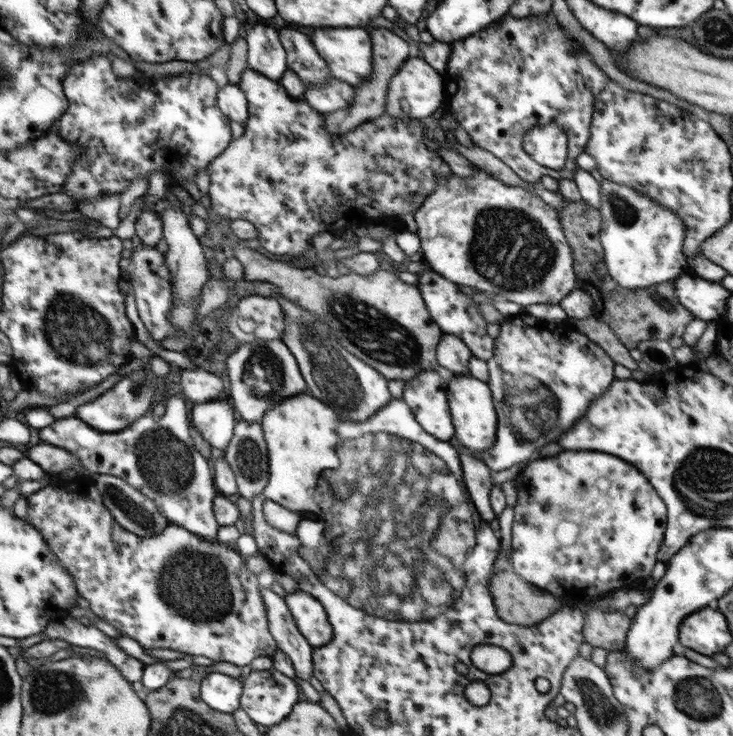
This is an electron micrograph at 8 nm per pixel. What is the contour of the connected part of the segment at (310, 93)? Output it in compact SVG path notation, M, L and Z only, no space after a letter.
M332 76L322 87L305 87L305 101L318 113L328 116L331 112L348 107L356 97L354 93L352 85Z

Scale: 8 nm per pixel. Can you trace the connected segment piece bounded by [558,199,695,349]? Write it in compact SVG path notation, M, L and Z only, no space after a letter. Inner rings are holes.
M583 199L578 202L565 200L563 208L558 211L565 237L572 247L576 289L591 296L594 304L594 316L605 322L620 339L626 348L637 348L638 343L648 339L668 341L674 336L681 336L689 322L695 319L694 314L684 308L674 291L675 280L643 290L622 289L617 286L608 274L604 262L604 250L599 240L601 213L588 205Z

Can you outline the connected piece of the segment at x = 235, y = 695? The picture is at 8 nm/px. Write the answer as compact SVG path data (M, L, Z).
M208 673L201 683L202 700L218 712L233 713L240 708L242 692L241 679L223 673Z

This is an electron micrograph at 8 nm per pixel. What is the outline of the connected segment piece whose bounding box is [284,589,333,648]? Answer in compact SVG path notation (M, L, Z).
M298 589L294 593L286 593L284 600L297 630L310 645L319 648L332 639L333 627L329 624L327 612L314 595Z

